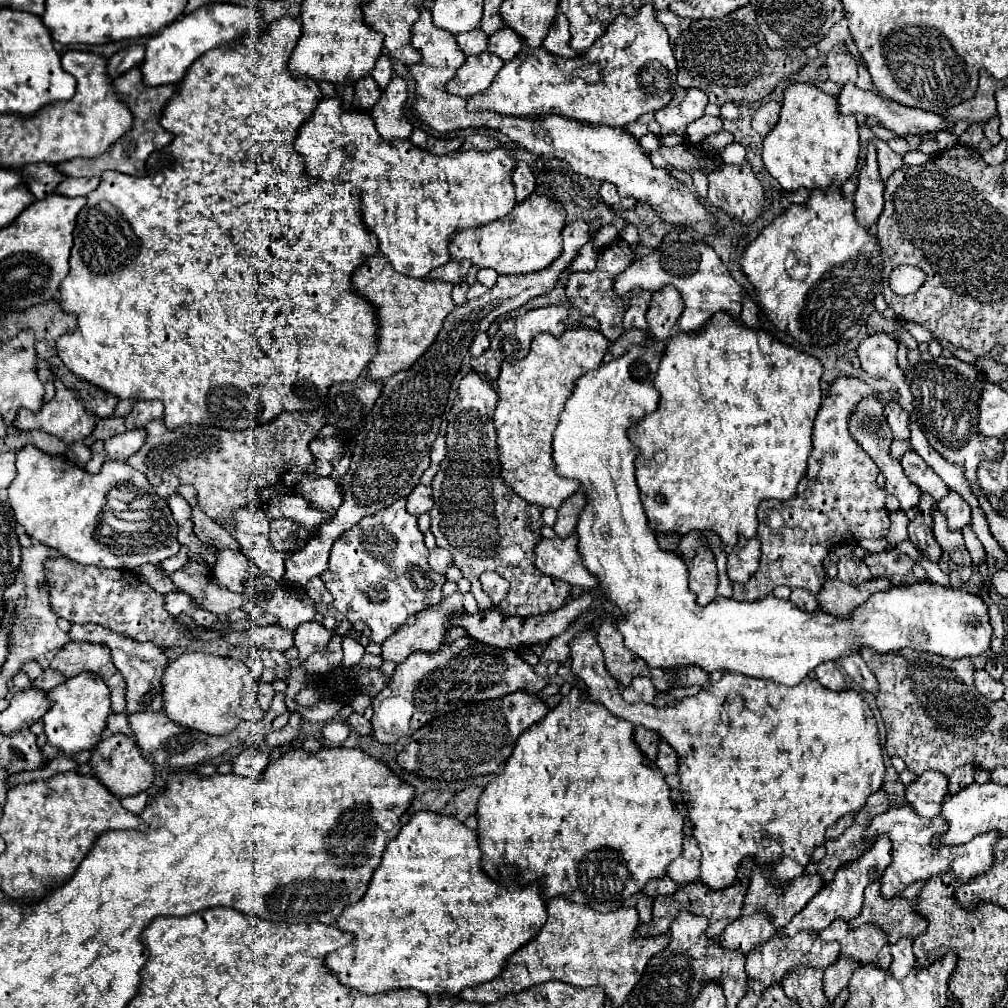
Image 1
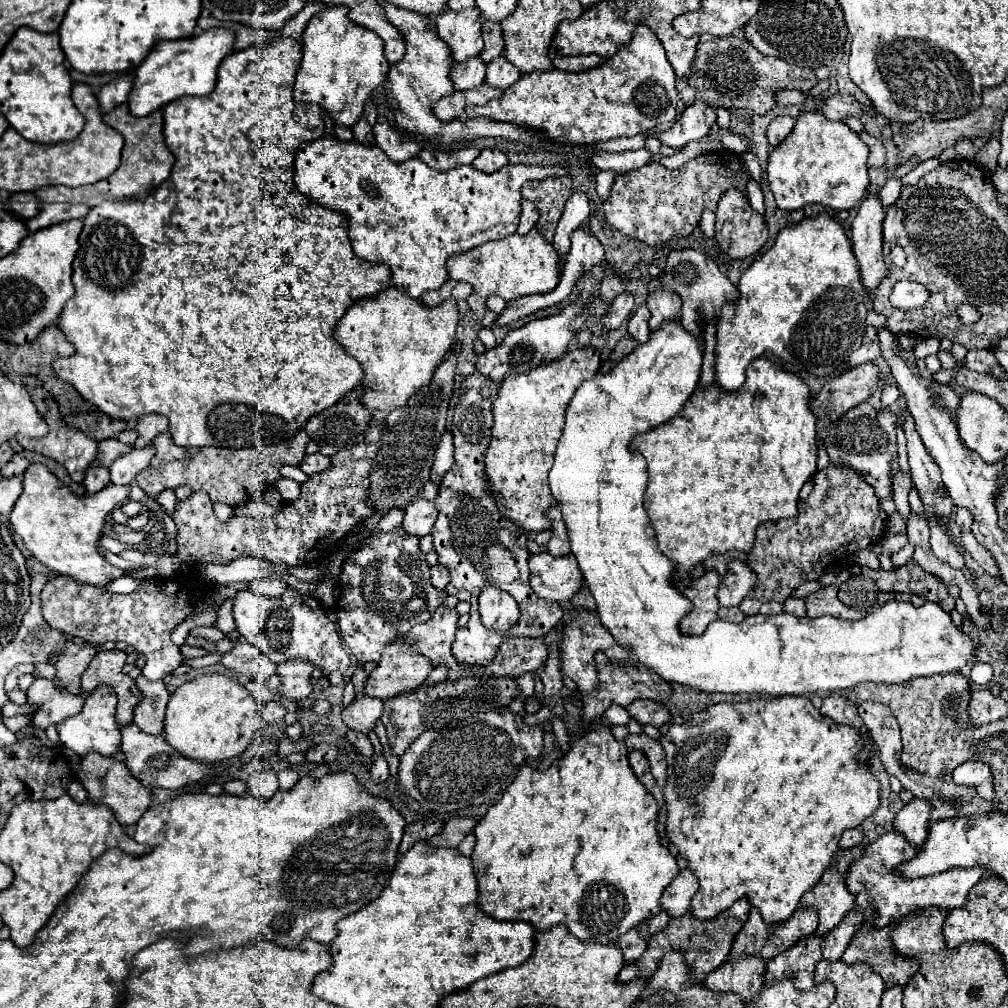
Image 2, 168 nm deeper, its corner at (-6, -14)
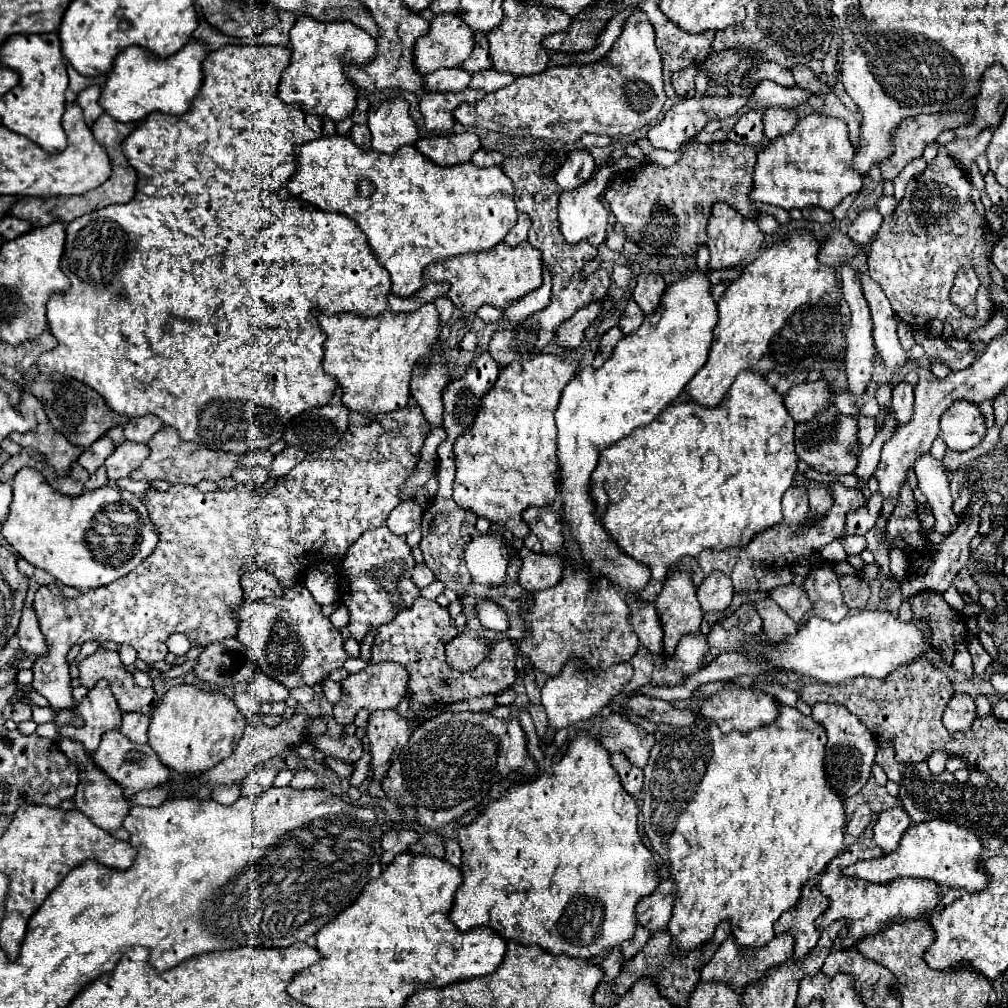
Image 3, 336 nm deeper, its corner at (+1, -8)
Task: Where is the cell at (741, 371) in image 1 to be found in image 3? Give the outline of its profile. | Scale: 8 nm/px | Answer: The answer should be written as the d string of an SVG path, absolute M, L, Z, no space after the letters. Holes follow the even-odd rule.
M747 370L735 378L735 382L731 384L731 390L725 394L725 398L719 406L705 408L705 406L699 406L693 402L673 404L673 406L665 408L649 426L637 428L629 438L623 438L621 442L617 442L601 452L599 464L597 464L595 472L591 474L591 500L595 504L597 520L601 522L601 526L605 526L605 530L615 540L619 550L625 552L629 558L649 566L651 578L649 578L647 586L639 592L639 598L643 602L653 602L657 598L657 594L661 592L667 568L671 564L679 562L683 556L697 558L703 550L725 550L731 546L743 548L755 538L755 534L781 522L781 518L783 518L781 516L781 496L793 484L793 478L797 472L797 454L793 454L793 428L795 428L795 422L793 422L793 418L789 418L785 404L781 402L781 396L775 392L775 388L771 388L765 378Z

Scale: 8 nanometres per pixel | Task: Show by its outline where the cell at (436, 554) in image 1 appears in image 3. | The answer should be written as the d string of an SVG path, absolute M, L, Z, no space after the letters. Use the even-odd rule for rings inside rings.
M415 564L411 580L415 582L415 586L425 588L425 586L429 586L429 584L435 580L435 576L433 576L433 572L431 572L431 570L429 570L425 564Z

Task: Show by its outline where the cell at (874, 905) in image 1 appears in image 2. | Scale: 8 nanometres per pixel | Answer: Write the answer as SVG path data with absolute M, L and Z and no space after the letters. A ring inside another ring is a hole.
M872 914L866 924L854 934L848 950L844 952L842 960L852 964L852 962L866 962L872 964L874 972L878 972L886 986L888 984L900 984L904 986L912 974L920 968L918 960L906 958L900 952L896 952L890 932L896 928L896 922L892 922L886 928L876 928L874 926L876 914Z

